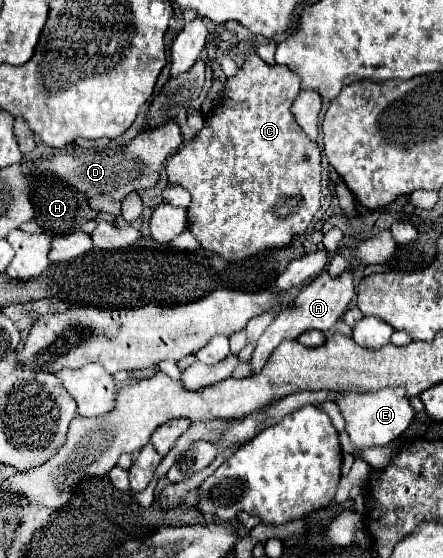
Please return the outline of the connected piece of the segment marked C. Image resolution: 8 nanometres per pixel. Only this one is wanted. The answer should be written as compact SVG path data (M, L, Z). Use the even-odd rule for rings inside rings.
M257 54L249 56L245 60L245 64L239 68L237 76L227 80L223 106L215 108L215 112L205 118L203 130L191 142L187 142L177 154L173 154L169 158L169 162L167 162L167 178L169 178L169 182L179 184L179 186L183 186L183 188L187 188L191 192L191 204L189 204L189 210L187 210L187 228L205 250L211 250L211 252L219 254L221 258L225 258L229 262L231 260L233 262L245 260L245 258L251 258L257 252L263 252L267 248L287 248L291 244L291 240L295 236L303 234L307 230L307 226L313 222L313 216L319 210L319 194L321 194L321 152L319 152L319 146L307 138L307 134L303 132L303 128L297 124L295 116L291 114L291 104L293 104L293 100L297 98L299 92L301 92L299 76L293 74L289 68L285 68L285 66L267 66Z

